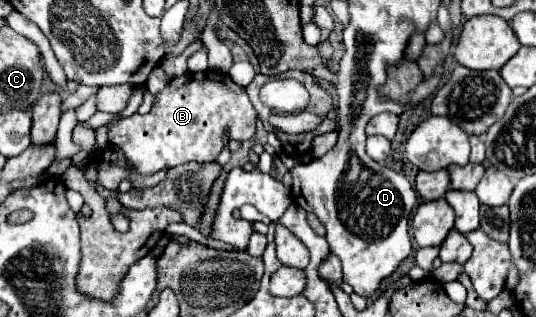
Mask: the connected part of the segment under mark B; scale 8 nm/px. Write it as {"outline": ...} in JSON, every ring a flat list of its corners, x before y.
{"outline":[[207,71,203,75,185,73,181,77,171,79,171,83,159,93,157,103,147,115,135,113,127,119,119,119,117,123,107,127,107,137,109,137,109,143,123,149,133,171,141,175,153,175,163,167,177,167,191,161,197,161,197,163,215,161,215,157,223,151,223,141,229,131,231,131,231,139,242,142,253,137,256,132,256,122,257,111,251,105,245,89,235,85,229,75,213,73,213,71]]}

